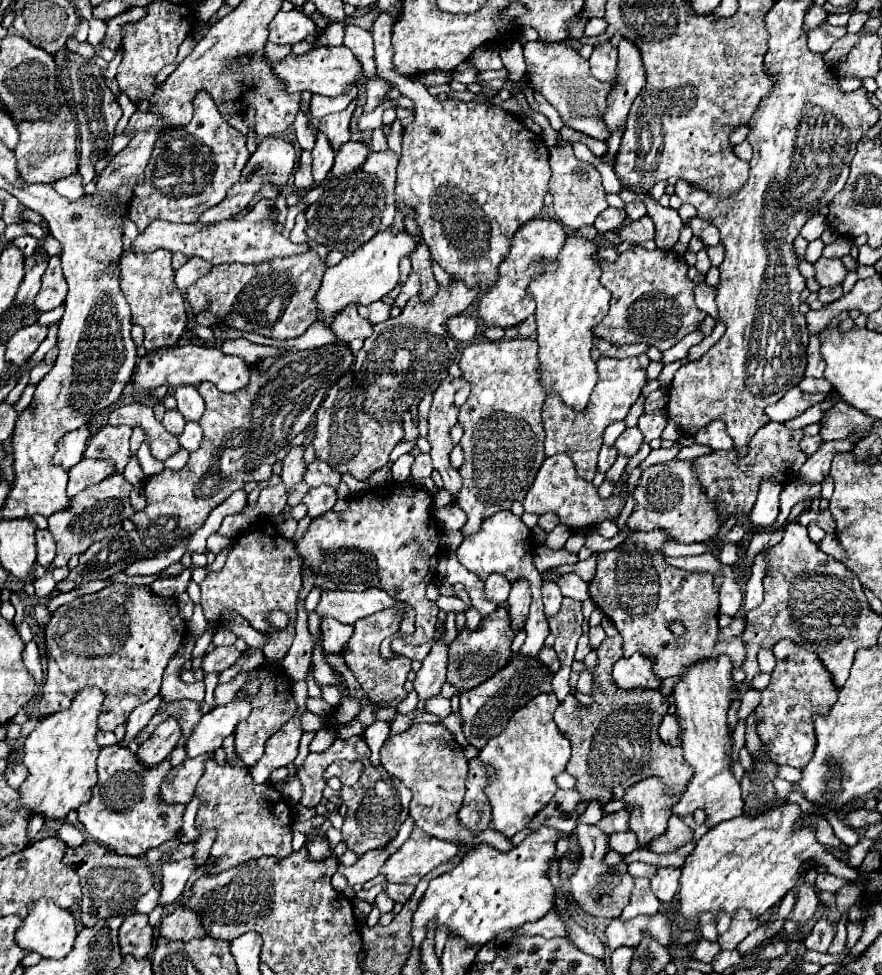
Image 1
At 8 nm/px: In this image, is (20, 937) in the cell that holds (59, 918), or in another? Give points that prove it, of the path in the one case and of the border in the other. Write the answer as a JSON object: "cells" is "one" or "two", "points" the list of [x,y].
{"cells":"one","points":[[39,933]]}

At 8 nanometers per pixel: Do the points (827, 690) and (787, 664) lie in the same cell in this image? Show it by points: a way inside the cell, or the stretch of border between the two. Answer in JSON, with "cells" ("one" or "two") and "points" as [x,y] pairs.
{"cells":"one","points":[[809,671]]}

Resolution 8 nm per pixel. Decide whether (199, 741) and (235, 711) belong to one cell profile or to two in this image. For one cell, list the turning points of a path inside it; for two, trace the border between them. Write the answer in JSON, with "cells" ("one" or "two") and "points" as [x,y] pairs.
{"cells":"one","points":[[217,727]]}

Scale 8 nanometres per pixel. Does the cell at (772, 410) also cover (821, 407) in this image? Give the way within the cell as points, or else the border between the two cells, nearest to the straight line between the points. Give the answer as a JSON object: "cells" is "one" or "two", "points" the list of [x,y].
{"cells":"two","points":[[784,423],[789,420],[795,419],[796,417],[799,417],[814,404],[817,404],[818,402],[821,402],[825,399],[828,399]]}

